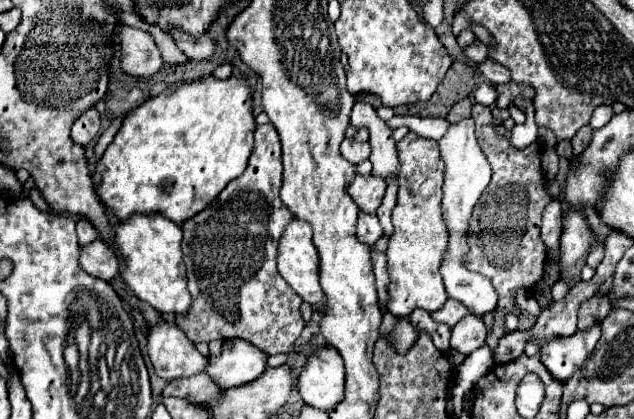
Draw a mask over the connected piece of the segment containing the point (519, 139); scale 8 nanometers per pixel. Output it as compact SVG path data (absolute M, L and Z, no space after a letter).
M517 100L519 104L525 106L525 124L515 125L511 131L510 142L516 148L523 149L525 146L531 146L535 140L537 140L537 124L535 124L535 118L533 118L533 102L531 100Z

